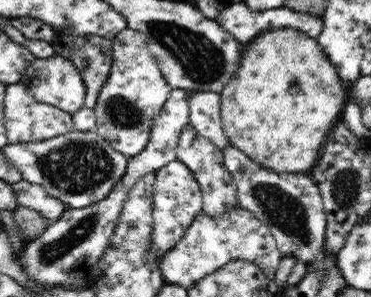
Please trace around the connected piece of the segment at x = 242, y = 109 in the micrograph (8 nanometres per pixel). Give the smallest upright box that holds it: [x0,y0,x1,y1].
[220,27,349,173]

